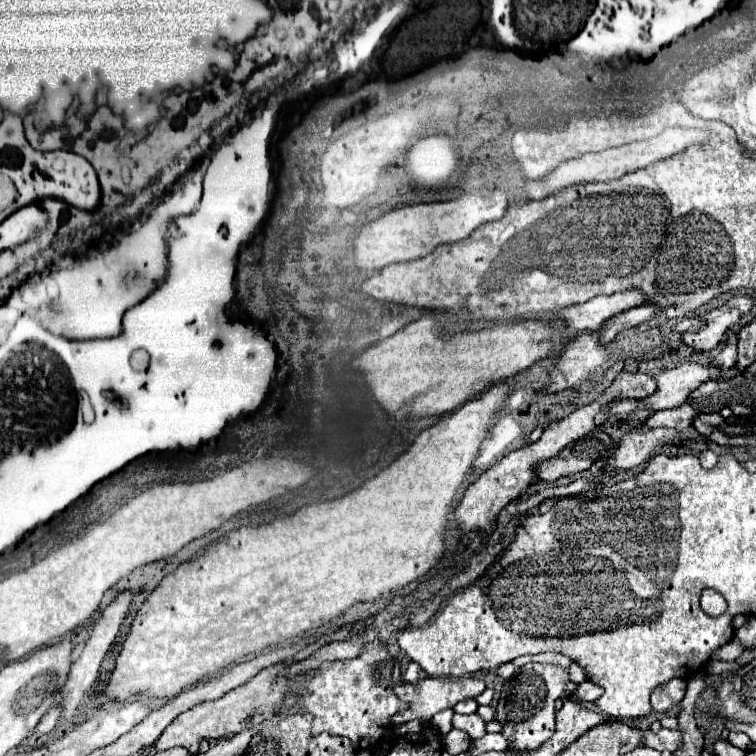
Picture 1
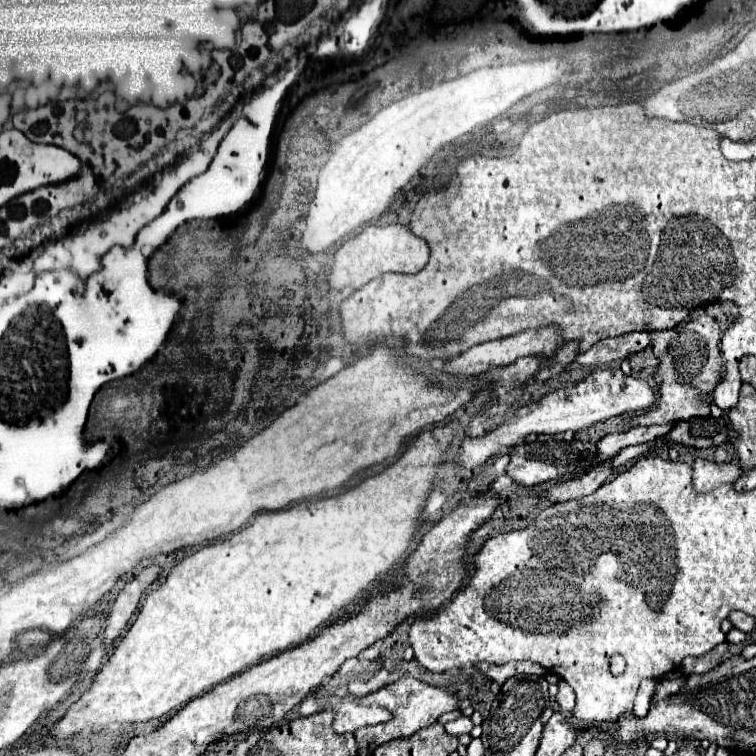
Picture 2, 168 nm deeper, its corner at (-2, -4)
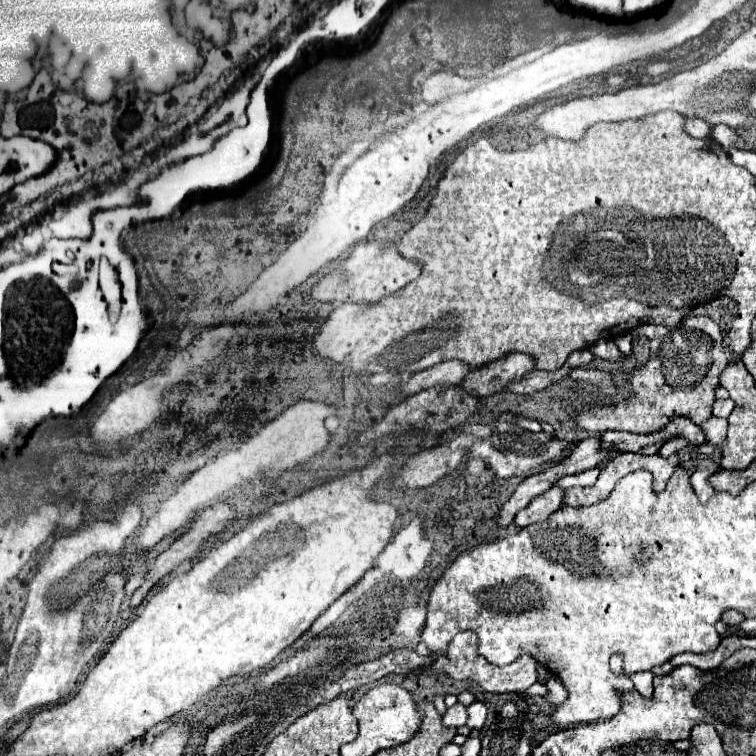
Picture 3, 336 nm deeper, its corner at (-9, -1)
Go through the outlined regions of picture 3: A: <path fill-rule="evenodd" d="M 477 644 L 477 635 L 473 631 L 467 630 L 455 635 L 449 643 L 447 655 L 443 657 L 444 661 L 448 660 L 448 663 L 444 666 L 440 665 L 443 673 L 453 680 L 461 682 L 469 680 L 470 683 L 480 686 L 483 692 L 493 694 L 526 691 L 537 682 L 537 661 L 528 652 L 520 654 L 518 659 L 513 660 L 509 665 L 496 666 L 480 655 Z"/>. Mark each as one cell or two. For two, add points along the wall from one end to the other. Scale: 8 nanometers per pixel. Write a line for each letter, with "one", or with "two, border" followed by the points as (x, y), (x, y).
A: one

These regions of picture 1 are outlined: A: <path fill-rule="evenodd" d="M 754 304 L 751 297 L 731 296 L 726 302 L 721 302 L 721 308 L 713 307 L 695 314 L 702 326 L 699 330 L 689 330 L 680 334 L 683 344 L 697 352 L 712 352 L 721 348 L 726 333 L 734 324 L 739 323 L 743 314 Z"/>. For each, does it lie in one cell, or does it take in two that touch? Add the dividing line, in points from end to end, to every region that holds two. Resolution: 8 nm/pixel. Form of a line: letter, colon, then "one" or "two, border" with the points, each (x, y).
A: one

